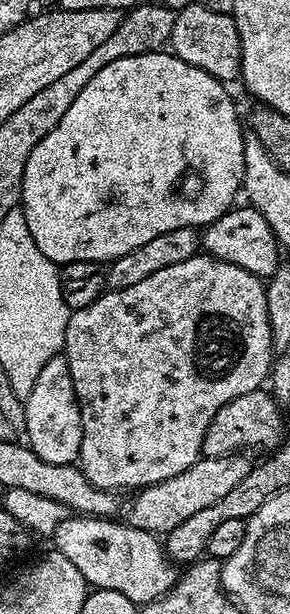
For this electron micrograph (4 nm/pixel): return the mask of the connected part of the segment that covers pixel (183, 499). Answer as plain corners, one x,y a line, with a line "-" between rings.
246,454
226,455
218,459
200,457
185,473
177,473
177,477
169,477
169,481
155,483
151,487
136,490
130,496
131,504
127,507
125,522
130,527
145,529
156,536
166,536
168,531
177,529
183,521
193,517
193,513
201,513
201,509
209,509
209,505
214,505
216,501
221,501
225,493
237,489
237,484
245,473
252,469
252,460
247,460

